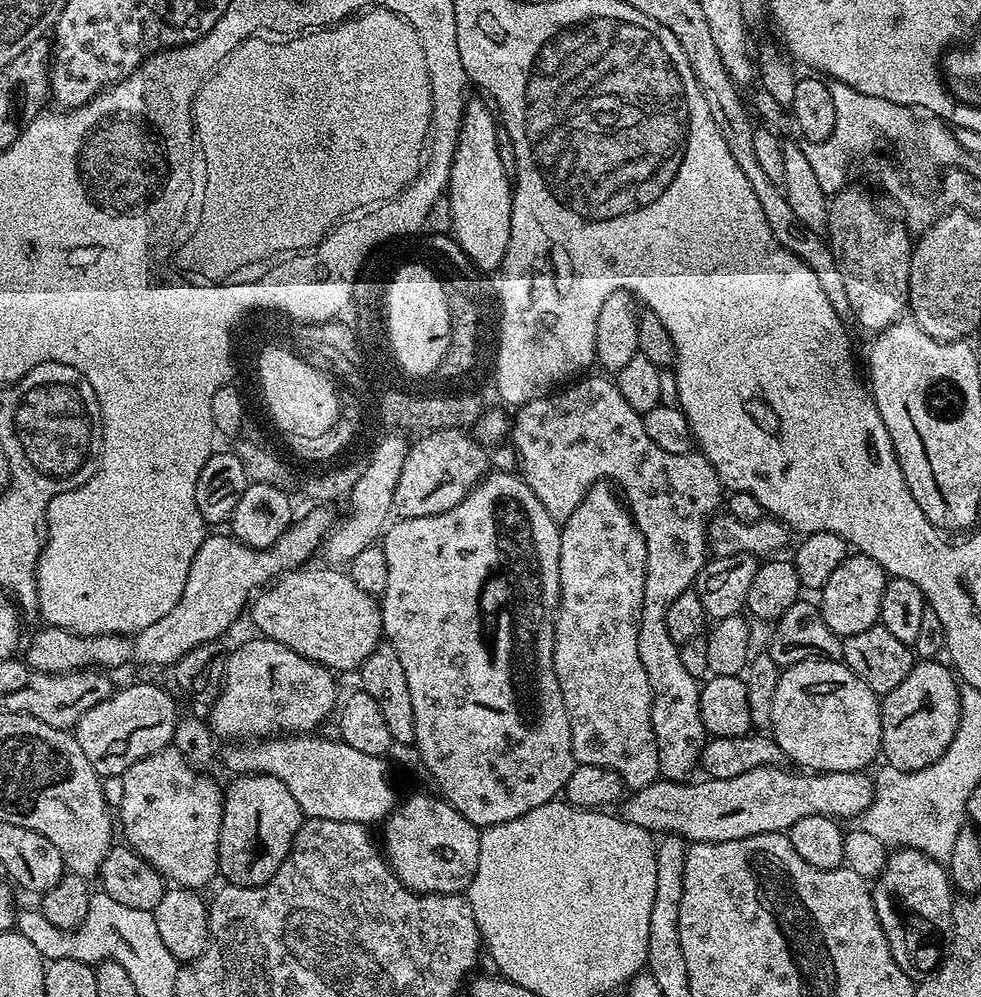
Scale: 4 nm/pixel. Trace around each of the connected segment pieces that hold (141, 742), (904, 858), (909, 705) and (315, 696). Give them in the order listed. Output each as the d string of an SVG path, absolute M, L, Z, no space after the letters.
M132 684L129 688L117 687L112 696L106 698L106 702L98 702L94 710L86 710L86 714L82 714L76 724L74 735L78 746L82 746L82 754L86 754L90 766L94 766L99 776L123 776L125 770L134 766L134 762L173 743L177 719L178 711L176 712L176 704L170 693L163 692L156 684Z
M896 848L889 851L886 866L875 877L871 885L874 910L878 914L878 922L886 934L886 942L890 946L890 954L894 954L894 962L902 966L906 975L913 978L927 978L944 962L948 954L948 945L952 942L952 902L954 889L948 878L948 869L934 858L922 854L913 848Z
M939 659L920 660L913 663L910 674L902 680L901 685L894 686L894 690L887 692L881 699L882 738L880 747L883 759L888 759L885 760L887 767L897 768L903 772L922 770L926 766L938 762L938 758L942 758L946 746L950 746L960 721L961 685L958 683L953 669L947 663L944 663L945 665L940 663Z
M267 638L255 639L227 653L223 688L210 708L213 733L217 737L232 736L228 738L244 742L249 738L308 734L319 729L316 727L331 712L333 715L337 707L337 677L324 665L306 659L293 648Z

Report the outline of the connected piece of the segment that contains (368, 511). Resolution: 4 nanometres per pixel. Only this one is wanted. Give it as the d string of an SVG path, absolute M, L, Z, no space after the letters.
M381 436L375 444L376 449L373 450L372 457L367 457L365 472L346 497L348 509L345 510L344 517L341 520L339 517L333 523L327 538L324 539L322 556L328 559L325 561L329 565L348 566L356 554L375 545L389 523L388 516L393 515L394 486L398 486L398 474L402 474L402 464L406 462L410 445L399 438L385 439Z

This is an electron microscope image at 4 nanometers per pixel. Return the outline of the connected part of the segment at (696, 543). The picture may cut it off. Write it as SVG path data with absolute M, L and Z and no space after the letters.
M599 375L592 376L589 380L577 379L549 395L519 405L510 424L510 441L516 447L516 456L520 459L519 475L526 486L534 490L538 502L546 506L546 514L550 514L552 520L563 522L570 518L570 514L574 514L574 510L578 510L584 500L585 492L594 484L611 482L622 493L632 520L646 542L646 582L640 615L638 654L642 658L642 666L646 666L646 678L652 691L652 729L654 742L658 746L660 776L666 780L684 782L691 777L688 775L692 771L697 771L706 743L700 713L702 684L697 677L686 671L686 666L682 666L680 649L666 630L666 610L670 610L670 602L674 602L678 594L689 591L695 585L696 575L709 559L708 521L721 511L726 489L712 463L702 454L695 451L687 452L684 456L670 454L670 450L662 450L662 446L654 443L650 434L646 434L643 415L636 412L634 406L626 402L626 398L622 398L622 390L618 390L615 379Z

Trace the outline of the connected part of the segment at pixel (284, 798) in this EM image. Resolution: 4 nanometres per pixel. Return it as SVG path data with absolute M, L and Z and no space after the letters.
M241 775L224 792L224 813L220 831L221 877L229 884L256 888L265 884L282 866L302 823L302 813L294 794L273 776Z

